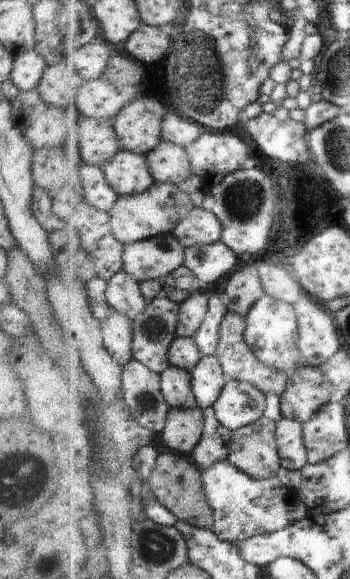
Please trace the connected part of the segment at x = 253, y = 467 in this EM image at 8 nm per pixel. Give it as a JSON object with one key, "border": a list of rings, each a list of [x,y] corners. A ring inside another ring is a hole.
{"border":[[[264,416],[254,425],[234,431],[229,462],[256,480],[279,477],[284,467],[279,452],[277,426],[274,419]]]}

